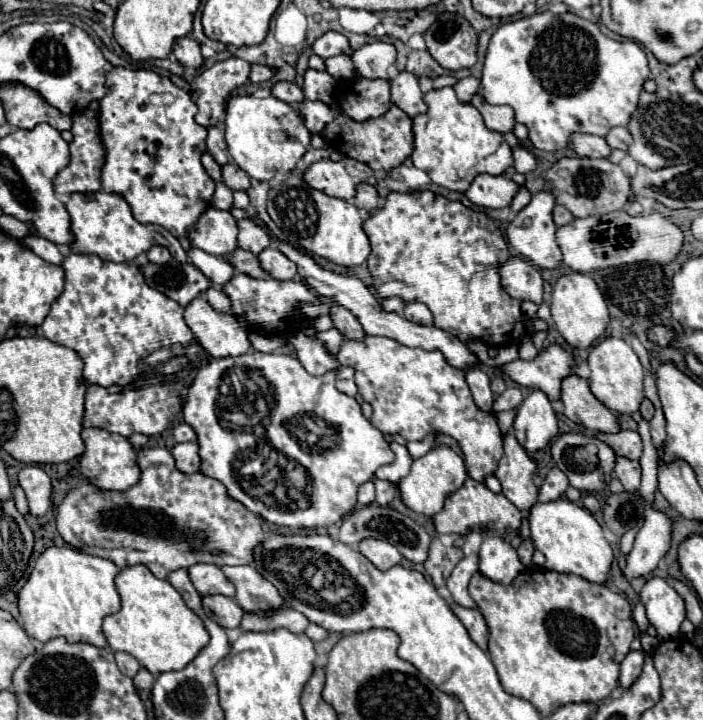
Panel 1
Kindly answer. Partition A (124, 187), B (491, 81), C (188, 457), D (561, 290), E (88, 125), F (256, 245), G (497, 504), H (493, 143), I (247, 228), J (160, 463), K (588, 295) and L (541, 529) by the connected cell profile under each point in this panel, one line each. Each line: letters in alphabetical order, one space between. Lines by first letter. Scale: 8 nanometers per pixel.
A
B
C
D K
E
F I
G
H
J
L

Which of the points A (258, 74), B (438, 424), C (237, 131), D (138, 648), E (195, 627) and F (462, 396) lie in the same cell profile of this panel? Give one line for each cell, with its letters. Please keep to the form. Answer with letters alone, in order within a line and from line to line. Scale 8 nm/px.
A
B F
C
D E

